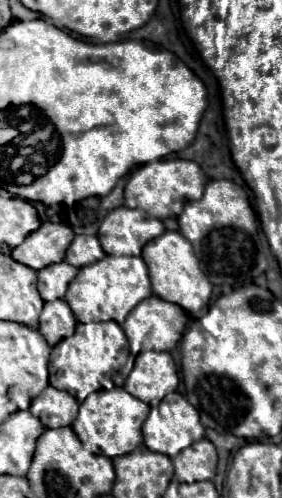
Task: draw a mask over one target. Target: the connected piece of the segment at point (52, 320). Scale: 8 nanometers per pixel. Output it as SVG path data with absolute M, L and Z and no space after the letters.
M65 300L45 302L41 318L39 318L39 332L45 336L49 346L55 346L59 340L69 338L75 332L75 316Z

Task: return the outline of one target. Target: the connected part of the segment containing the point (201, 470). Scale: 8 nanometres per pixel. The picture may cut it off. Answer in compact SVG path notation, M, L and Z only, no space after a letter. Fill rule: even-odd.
M203 438L191 444L189 448L181 450L173 458L173 466L177 482L213 480L217 470L217 450L207 438Z

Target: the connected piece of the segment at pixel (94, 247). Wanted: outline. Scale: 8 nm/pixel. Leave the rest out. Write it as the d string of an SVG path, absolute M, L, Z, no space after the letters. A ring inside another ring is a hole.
M75 236L71 246L67 248L67 256L65 260L77 268L93 264L97 260L105 258L105 252L97 240L97 236Z

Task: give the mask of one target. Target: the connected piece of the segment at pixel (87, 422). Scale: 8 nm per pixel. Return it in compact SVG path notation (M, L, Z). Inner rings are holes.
M111 388L111 390L101 390L93 392L85 398L85 402L79 408L77 420L71 424L75 434L79 436L81 444L85 450L93 454L105 454L109 458L129 454L133 452L143 436L141 436L141 424L145 422L145 416L149 414L149 404L141 402L139 398L131 396L125 388Z

